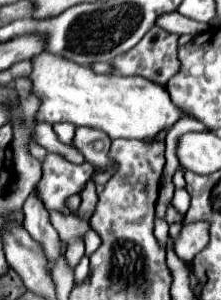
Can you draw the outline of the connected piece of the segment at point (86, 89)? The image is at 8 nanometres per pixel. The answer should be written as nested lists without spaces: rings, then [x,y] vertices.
[[[53,53],[33,59],[31,79],[35,93],[41,97],[37,123],[67,121],[73,125],[89,125],[105,131],[111,139],[155,139],[161,131],[169,131],[187,113],[175,105],[165,85],[145,77],[121,77],[117,73],[97,75],[89,67],[75,65]]]

